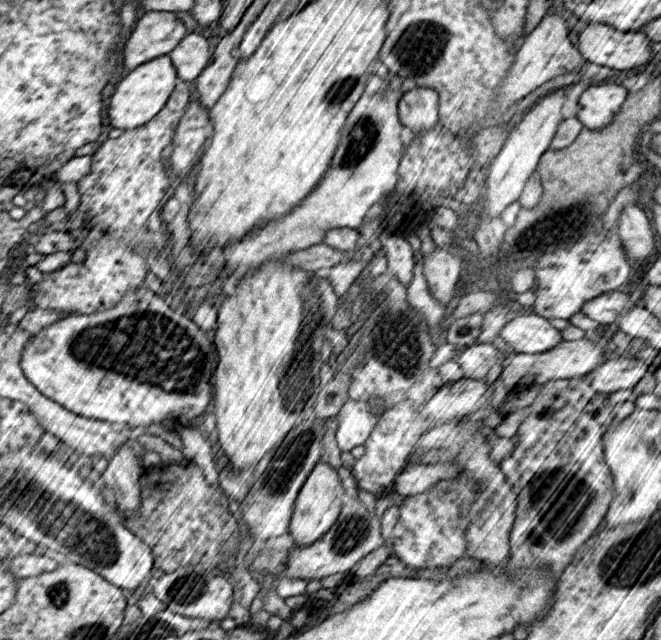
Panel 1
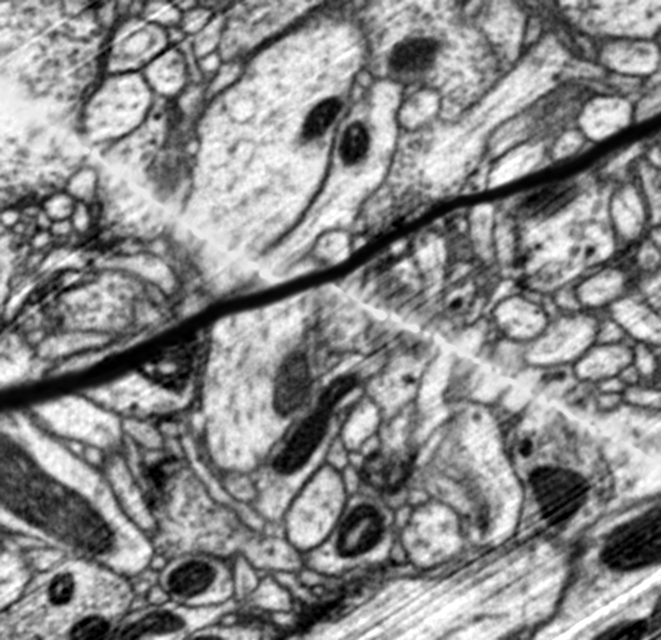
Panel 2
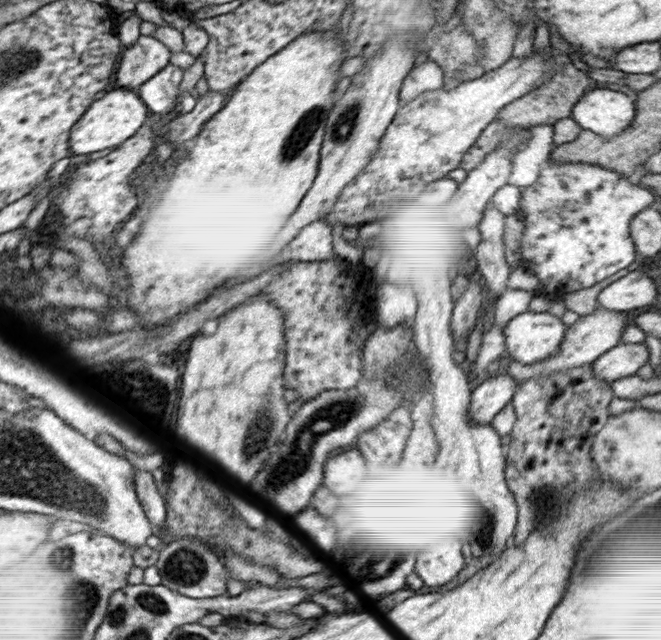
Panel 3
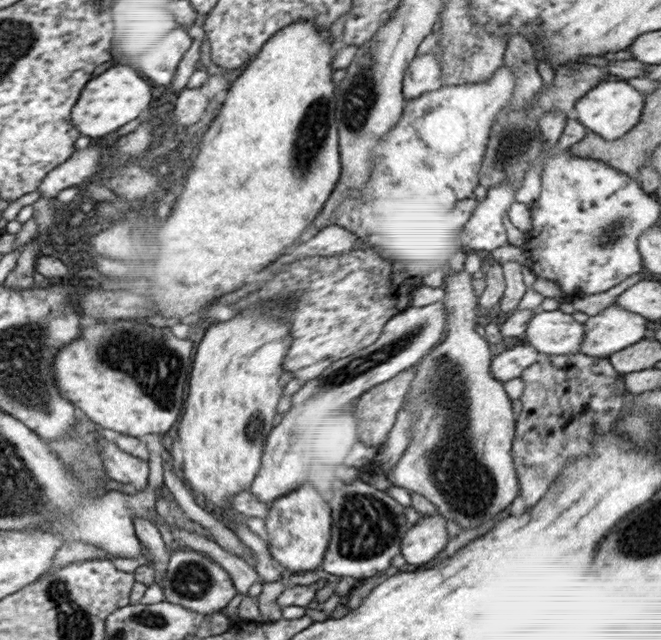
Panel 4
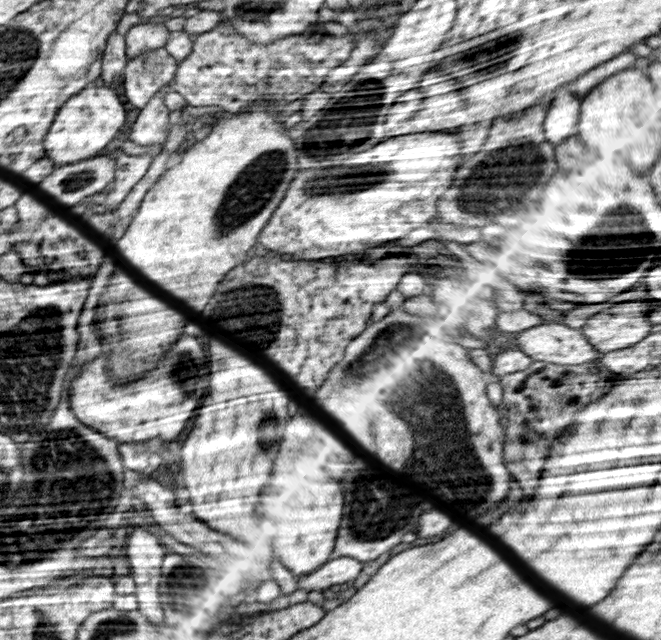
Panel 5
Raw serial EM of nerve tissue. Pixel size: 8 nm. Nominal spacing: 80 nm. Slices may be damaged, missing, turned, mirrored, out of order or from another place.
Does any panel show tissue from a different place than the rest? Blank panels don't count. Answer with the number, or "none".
none

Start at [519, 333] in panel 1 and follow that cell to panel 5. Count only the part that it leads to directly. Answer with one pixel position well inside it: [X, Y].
[552, 342]

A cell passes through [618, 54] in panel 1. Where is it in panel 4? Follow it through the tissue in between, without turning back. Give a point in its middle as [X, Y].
[657, 48]

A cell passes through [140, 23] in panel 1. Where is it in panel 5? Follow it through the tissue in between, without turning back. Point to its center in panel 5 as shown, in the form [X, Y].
[152, 35]

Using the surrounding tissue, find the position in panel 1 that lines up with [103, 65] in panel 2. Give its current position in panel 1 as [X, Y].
[129, 54]

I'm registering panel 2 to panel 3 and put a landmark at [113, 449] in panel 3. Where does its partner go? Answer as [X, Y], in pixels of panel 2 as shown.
[90, 458]

